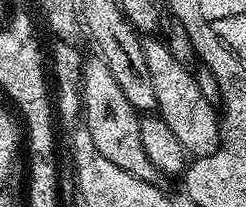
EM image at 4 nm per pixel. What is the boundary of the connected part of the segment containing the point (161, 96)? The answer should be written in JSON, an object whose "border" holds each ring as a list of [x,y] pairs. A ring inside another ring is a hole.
{"border":[[[148,37],[143,40],[146,70],[150,72],[150,81],[154,84],[154,101],[156,111],[170,125],[171,131],[178,136],[182,149],[189,156],[201,159],[210,157],[220,147],[220,119],[218,111],[212,108],[206,92],[200,88],[200,83],[191,74],[189,68],[178,65],[174,61],[167,42],[158,37]]]}

